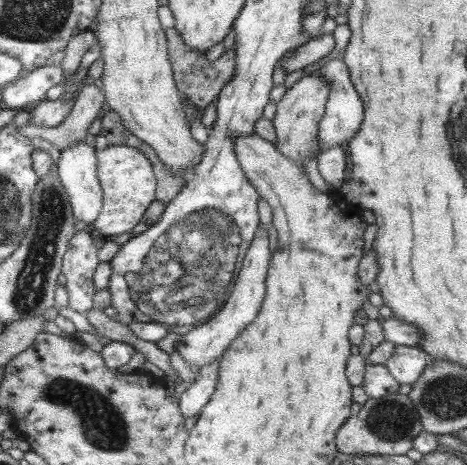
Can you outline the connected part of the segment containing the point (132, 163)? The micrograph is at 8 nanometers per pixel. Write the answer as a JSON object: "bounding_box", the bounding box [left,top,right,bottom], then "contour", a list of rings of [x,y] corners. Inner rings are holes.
{"bounding_box":[92,144,156,238],"contour":[[[108,144],[103,149],[97,149],[96,156],[99,161],[98,180],[103,190],[103,207],[92,223],[104,237],[115,238],[116,235],[131,232],[156,200],[156,179],[146,156],[135,148]]]}

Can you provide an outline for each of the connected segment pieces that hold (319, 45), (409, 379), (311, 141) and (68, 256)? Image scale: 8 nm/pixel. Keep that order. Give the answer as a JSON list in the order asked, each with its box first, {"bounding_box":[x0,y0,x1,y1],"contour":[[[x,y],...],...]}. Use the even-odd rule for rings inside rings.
[{"bounding_box":[281,34,334,75],"contour":[[[332,34],[312,37],[309,42],[297,47],[291,57],[281,62],[281,70],[286,75],[293,70],[302,69],[307,64],[313,64],[313,62],[329,54],[333,50],[334,44]]]},{"bounding_box":[384,345,430,385],"contour":[[[395,345],[393,353],[391,353],[384,366],[400,384],[411,385],[419,378],[429,359],[430,357],[416,346]]]},{"bounding_box":[270,74,330,164],"contour":[[[317,74],[302,75],[299,80],[285,91],[281,99],[276,102],[276,111],[270,121],[275,130],[275,146],[289,160],[301,164],[309,158],[311,154],[316,156],[319,141],[317,131],[321,118],[324,116],[324,108],[327,106],[330,89],[328,82],[321,80]]]},{"bounding_box":[61,231,99,314],"contour":[[[79,231],[69,240],[68,252],[64,253],[64,265],[61,274],[65,279],[67,290],[67,307],[83,314],[91,309],[91,298],[95,294],[91,284],[91,274],[99,264],[97,248],[91,242],[91,236]]]}]

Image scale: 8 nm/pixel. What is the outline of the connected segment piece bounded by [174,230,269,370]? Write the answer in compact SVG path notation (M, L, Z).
M259 230L259 234L248 247L243 267L233 281L233 290L229 292L229 298L225 300L221 311L217 312L217 315L213 316L209 323L203 324L200 328L193 328L191 332L180 334L180 338L177 339L174 352L181 354L181 358L185 360L187 366L198 370L205 364L219 359L228 344L237 339L237 336L254 322L260 313L259 306L264 302L263 294L265 294L265 286L267 285L265 274L268 274L267 262L269 262L267 236L265 234L261 236Z

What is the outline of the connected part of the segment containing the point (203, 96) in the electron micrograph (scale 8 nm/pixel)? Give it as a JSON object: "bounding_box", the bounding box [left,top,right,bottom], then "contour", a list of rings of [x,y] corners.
{"bounding_box":[167,27,236,118],"contour":[[[175,27],[167,29],[167,36],[169,57],[176,76],[177,88],[185,93],[186,98],[191,102],[192,114],[201,118],[204,108],[216,100],[225,84],[229,83],[233,74],[236,74],[236,46],[233,44],[231,48],[224,50],[219,58],[210,61],[205,59],[203,52],[197,52],[195,48],[189,48]]]}

